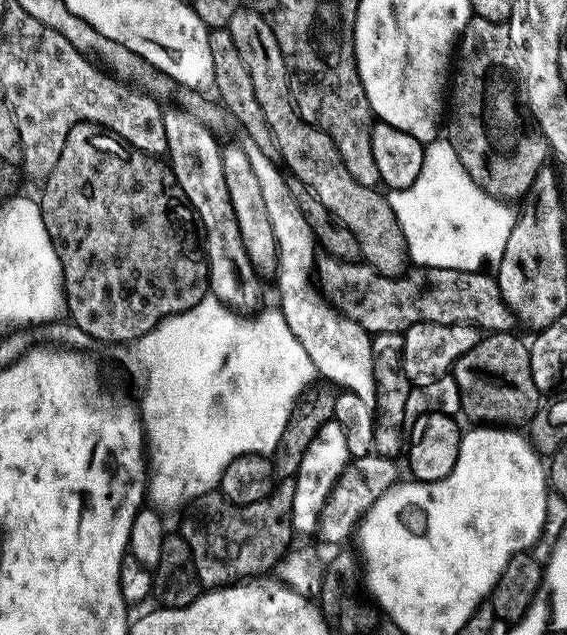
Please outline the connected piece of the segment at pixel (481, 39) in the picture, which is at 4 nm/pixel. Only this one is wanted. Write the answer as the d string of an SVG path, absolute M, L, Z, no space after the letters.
M478 17L470 19L457 44L457 62L449 87L449 118L445 123L446 138L451 140L469 177L473 177L473 181L477 181L485 193L504 201L512 201L518 195L526 196L535 185L537 173L549 159L547 142L531 118L531 111L521 94L520 80L511 79L511 59L513 63L511 28L507 23L485 21Z

